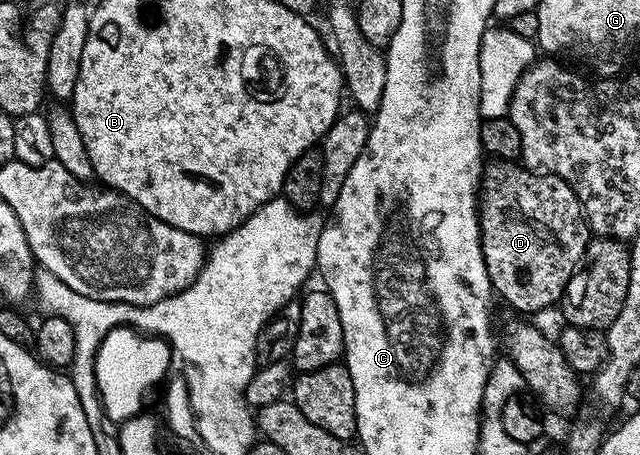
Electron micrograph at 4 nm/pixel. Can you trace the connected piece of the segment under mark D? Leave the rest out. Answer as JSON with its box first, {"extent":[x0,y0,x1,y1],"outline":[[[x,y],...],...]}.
{"extent":[478,161,590,316],"outline":[[[489,161],[482,170],[482,185],[496,194],[504,196],[478,196],[480,211],[480,243],[482,256],[486,260],[486,272],[492,281],[493,291],[508,306],[521,310],[521,315],[532,316],[547,306],[561,301],[564,289],[575,270],[584,260],[584,249],[590,241],[590,227],[584,216],[578,196],[566,180],[555,174],[529,170],[515,161]]]}

